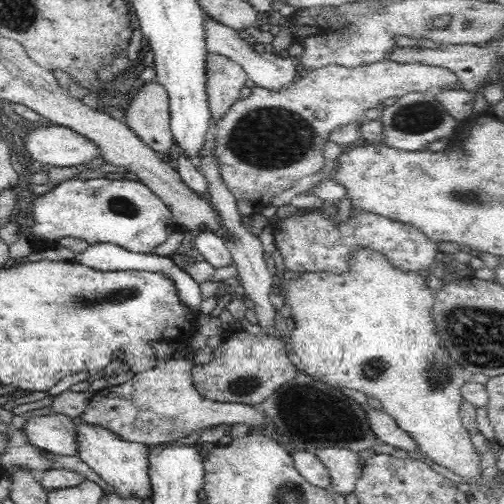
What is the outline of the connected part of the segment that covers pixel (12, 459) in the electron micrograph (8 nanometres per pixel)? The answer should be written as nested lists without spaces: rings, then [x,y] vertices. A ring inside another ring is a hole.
[[[6,445],[5,454],[1,455],[2,468],[25,467],[36,474],[42,474],[54,468],[54,462],[44,456],[40,449],[32,445],[14,447]]]

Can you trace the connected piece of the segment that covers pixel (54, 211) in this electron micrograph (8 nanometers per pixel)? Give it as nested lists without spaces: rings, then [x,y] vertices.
[[[68,178],[61,181],[51,191],[36,198],[33,206],[35,225],[32,231],[35,240],[49,240],[53,244],[62,237],[72,236],[86,240],[89,244],[110,242],[134,253],[150,253],[154,248],[168,240],[168,237],[179,229],[172,222],[168,209],[157,200],[150,189],[138,180],[130,179],[77,179]]]

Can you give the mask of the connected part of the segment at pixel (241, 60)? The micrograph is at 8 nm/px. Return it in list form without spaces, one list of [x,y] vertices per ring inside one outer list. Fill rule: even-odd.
[[[206,12],[203,17],[203,30],[205,49],[212,53],[222,54],[242,66],[256,85],[263,86],[264,88],[280,88],[280,86],[290,84],[294,80],[296,66],[299,64],[300,59],[280,58],[274,53],[268,54],[268,52],[264,52],[254,43],[242,40],[244,36],[240,35],[240,31],[236,31],[226,26],[226,24],[212,19]]]

